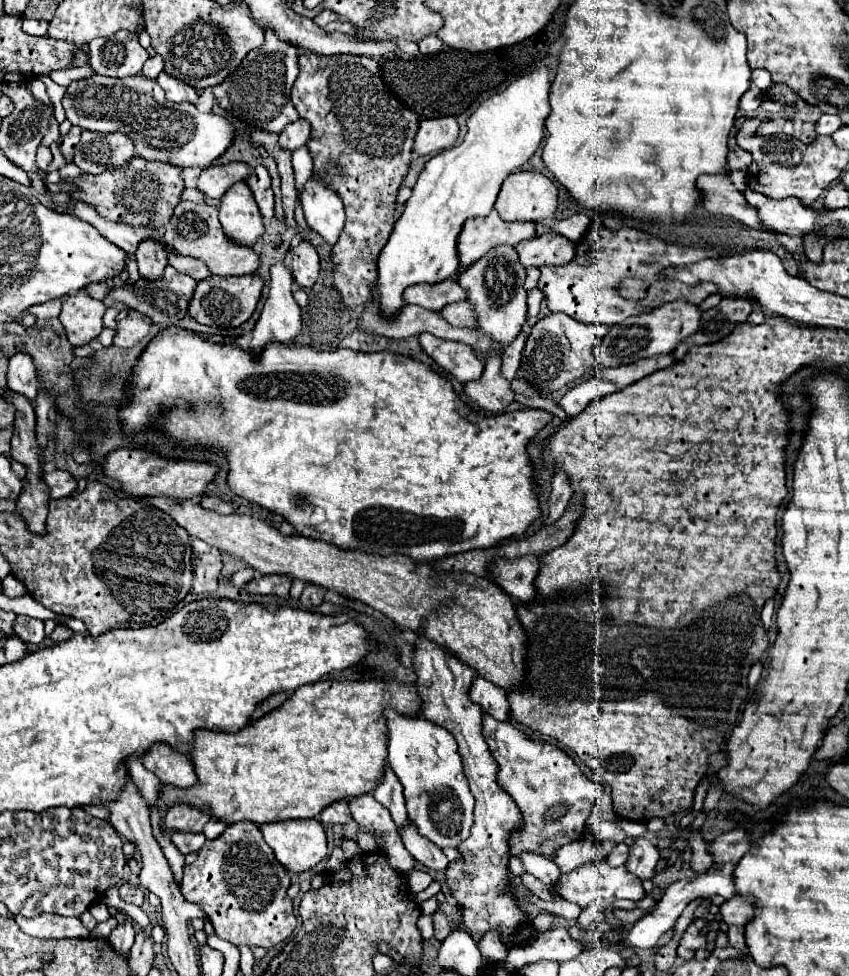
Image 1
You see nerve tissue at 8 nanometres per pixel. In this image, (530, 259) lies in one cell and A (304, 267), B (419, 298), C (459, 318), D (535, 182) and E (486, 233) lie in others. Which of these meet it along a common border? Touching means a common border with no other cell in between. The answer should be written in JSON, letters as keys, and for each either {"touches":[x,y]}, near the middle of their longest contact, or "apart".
{"A":"apart","B":"apart","C":"apart","D":{"touches":[563,235]},"E":{"touches":[525,239]}}

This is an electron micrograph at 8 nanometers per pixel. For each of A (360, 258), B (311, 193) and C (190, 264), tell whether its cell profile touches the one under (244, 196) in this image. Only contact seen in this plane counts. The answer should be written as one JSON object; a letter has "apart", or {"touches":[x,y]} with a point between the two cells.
{"A":"apart","B":"apart","C":"apart"}

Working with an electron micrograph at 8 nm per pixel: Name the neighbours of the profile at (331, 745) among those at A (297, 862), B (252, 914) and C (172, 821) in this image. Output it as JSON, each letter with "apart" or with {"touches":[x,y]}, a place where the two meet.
{"A":{"touches":[288,819]},"B":{"touches":[244,820]},"C":{"touches":[193,806]}}

